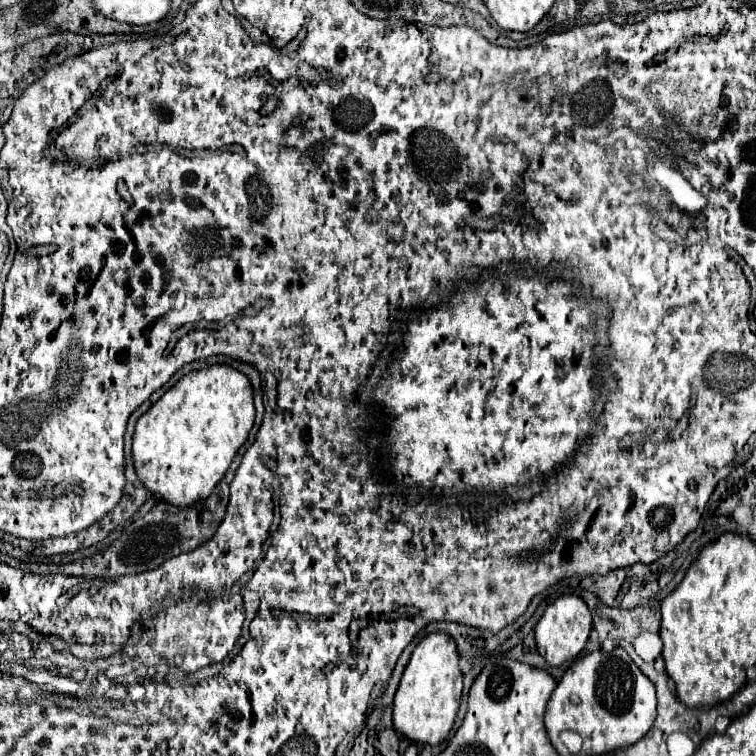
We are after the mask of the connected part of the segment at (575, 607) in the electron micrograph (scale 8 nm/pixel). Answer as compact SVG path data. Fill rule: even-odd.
M575 594L561 596L543 612L541 620L535 626L537 650L547 660L547 664L561 666L563 662L567 662L569 658L575 658L585 648L591 628L593 628L593 620L587 604Z

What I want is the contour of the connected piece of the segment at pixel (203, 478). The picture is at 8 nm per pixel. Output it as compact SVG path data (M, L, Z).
M225 364L191 372L183 376L173 388L169 388L139 418L133 434L133 446L131 446L135 472L139 474L139 480L143 482L143 486L147 486L151 494L161 496L167 504L175 504L179 508L191 506L197 500L207 498L207 494L211 494L215 484L225 476L237 450L247 440L249 430L253 428L253 420L255 420L253 390L245 374Z

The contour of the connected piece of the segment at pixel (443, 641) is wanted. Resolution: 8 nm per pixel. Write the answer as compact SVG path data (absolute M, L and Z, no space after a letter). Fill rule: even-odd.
M443 632L427 634L415 646L397 688L393 702L395 730L411 742L421 742L429 746L441 744L455 724L455 716L461 704L461 692L463 674L459 670L459 654L453 638Z

